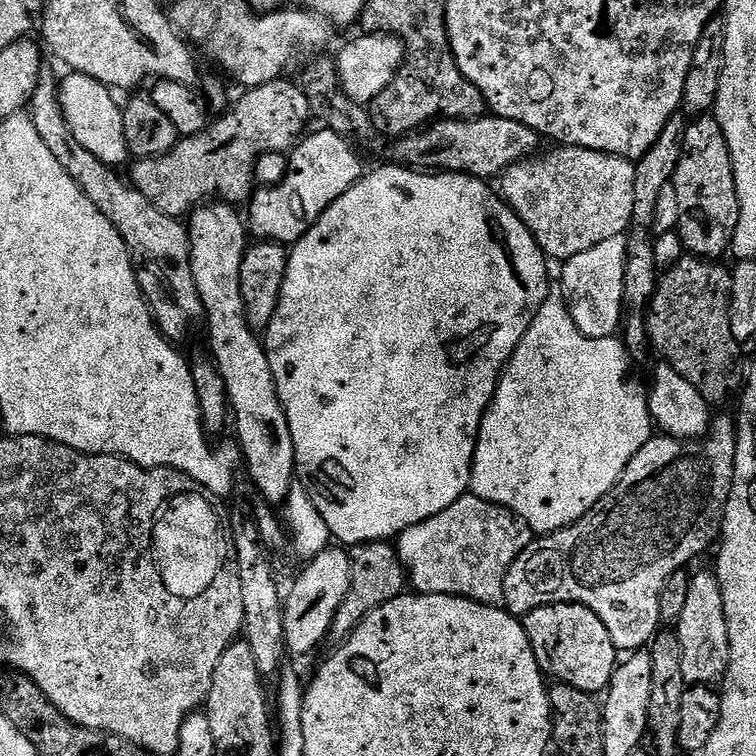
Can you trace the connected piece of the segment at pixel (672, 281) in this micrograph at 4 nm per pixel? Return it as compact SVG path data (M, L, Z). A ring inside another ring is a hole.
M685 254L685 256L677 262L672 268L667 269L657 279L656 281L656 293L654 294L654 298L652 300L648 301L648 307L646 309L646 335L650 341L651 347L653 349L657 348L658 351L661 352L662 355L662 360L663 363L670 365L674 370L678 370L678 374L682 374L682 378L686 378L686 382L690 382L694 386L694 390L698 390L698 394L702 394L702 398L706 398L709 402L709 405L712 406L717 406L716 404L724 404L727 402L728 399L731 398L732 395L739 393L742 388L742 368L740 372L740 352L742 352L741 345L737 344L736 339L734 338L734 334L730 334L730 302L732 301L732 274L731 271L726 267L725 269L723 268L723 263L714 261L714 260L702 260L698 256L693 256L691 254Z

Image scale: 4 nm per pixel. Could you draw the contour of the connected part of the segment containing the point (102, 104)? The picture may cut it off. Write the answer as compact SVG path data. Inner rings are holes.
M72 72L63 81L59 81L60 101L62 102L62 114L66 114L66 122L70 130L74 130L74 138L78 138L83 148L90 150L94 158L98 158L109 166L127 165L130 153L126 146L126 134L122 130L122 118L124 113L121 105L116 105L113 89L108 88L102 82L90 78L81 72Z

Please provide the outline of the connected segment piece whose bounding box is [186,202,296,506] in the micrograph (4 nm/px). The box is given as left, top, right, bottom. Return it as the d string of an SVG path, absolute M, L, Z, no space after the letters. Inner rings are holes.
M205 202L195 209L187 217L186 227L188 230L188 237L190 238L190 250L192 251L192 269L194 270L194 282L198 286L198 294L200 295L200 301L204 307L204 314L206 317L206 328L208 324L208 344L210 349L210 355L212 360L218 366L218 370L222 374L222 378L226 382L226 394L228 395L228 407L230 409L231 419L234 421L234 428L236 424L236 437L234 437L235 443L240 449L242 457L243 467L248 468L248 476L252 479L252 484L269 500L272 504L277 506L283 505L288 498L288 491L294 487L294 477L296 476L296 459L294 458L294 438L290 438L290 422L286 422L286 410L282 406L282 402L278 398L278 390L276 389L276 383L274 382L274 374L270 370L270 358L268 352L264 349L264 341L256 333L256 331L248 325L248 320L244 316L246 314L246 302L242 298L242 258L244 253L248 251L250 247L250 232L246 227L246 220L243 215L240 216L235 207L227 202Z

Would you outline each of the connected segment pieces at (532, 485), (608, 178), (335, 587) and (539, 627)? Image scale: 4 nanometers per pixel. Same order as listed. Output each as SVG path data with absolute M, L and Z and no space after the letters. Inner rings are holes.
M549 294L545 298L534 322L530 322L530 330L526 330L522 342L518 342L514 354L501 372L494 398L482 418L482 426L476 439L476 453L472 459L471 495L482 498L491 504L510 509L514 515L525 520L531 526L533 533L551 534L579 522L616 485L618 478L626 470L630 458L634 458L634 454L638 454L638 450L642 450L642 446L646 446L646 442L654 435L652 415L648 409L648 397L643 391L639 392L634 385L628 384L628 356L630 357L630 352L621 341L621 345L618 341L619 339L616 338L595 340L589 336L584 336L578 330L578 326L574 326L574 318L564 302L563 295Z
M552 146L549 152L543 152L505 168L498 180L498 192L504 203L528 227L549 261L569 260L574 258L574 254L582 254L582 250L590 250L590 246L598 246L598 242L606 242L606 238L624 236L629 231L636 173L633 161L614 154L571 146Z
M340 546L323 548L318 555L311 557L308 564L300 572L300 577L292 584L292 589L287 589L284 601L284 647L289 653L296 656L308 656L320 643L328 640L328 631L332 628L334 614L338 612L338 606L342 604L342 598L346 596L346 590L350 588L350 558L347 551Z
M547 604L528 613L522 623L545 677L591 694L607 689L618 663L618 650L610 638L610 630L602 626L602 618L594 610L581 604Z

